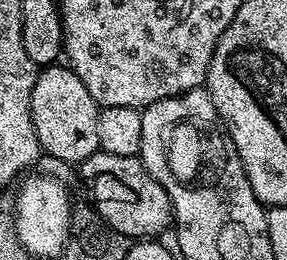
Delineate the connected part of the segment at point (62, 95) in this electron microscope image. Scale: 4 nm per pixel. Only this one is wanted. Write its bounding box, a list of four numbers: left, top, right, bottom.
[32,66,100,166]

